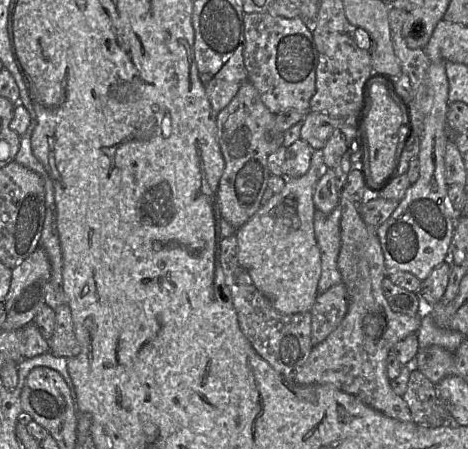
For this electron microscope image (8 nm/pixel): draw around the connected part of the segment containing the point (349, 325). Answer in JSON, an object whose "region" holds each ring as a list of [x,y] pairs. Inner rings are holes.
{"region":[[[368,227],[367,240],[359,262],[359,285],[355,289],[355,296],[349,303],[345,317],[324,341],[313,347],[307,360],[295,374],[294,381],[302,385],[331,384],[388,417],[401,422],[409,422],[412,419],[409,406],[404,398],[397,395],[391,388],[386,371],[386,361],[389,352],[397,342],[410,334],[417,333],[421,325],[421,317],[418,314],[406,315],[394,312],[389,306],[382,291],[382,281],[386,277],[386,267],[375,229],[374,227]]]}

